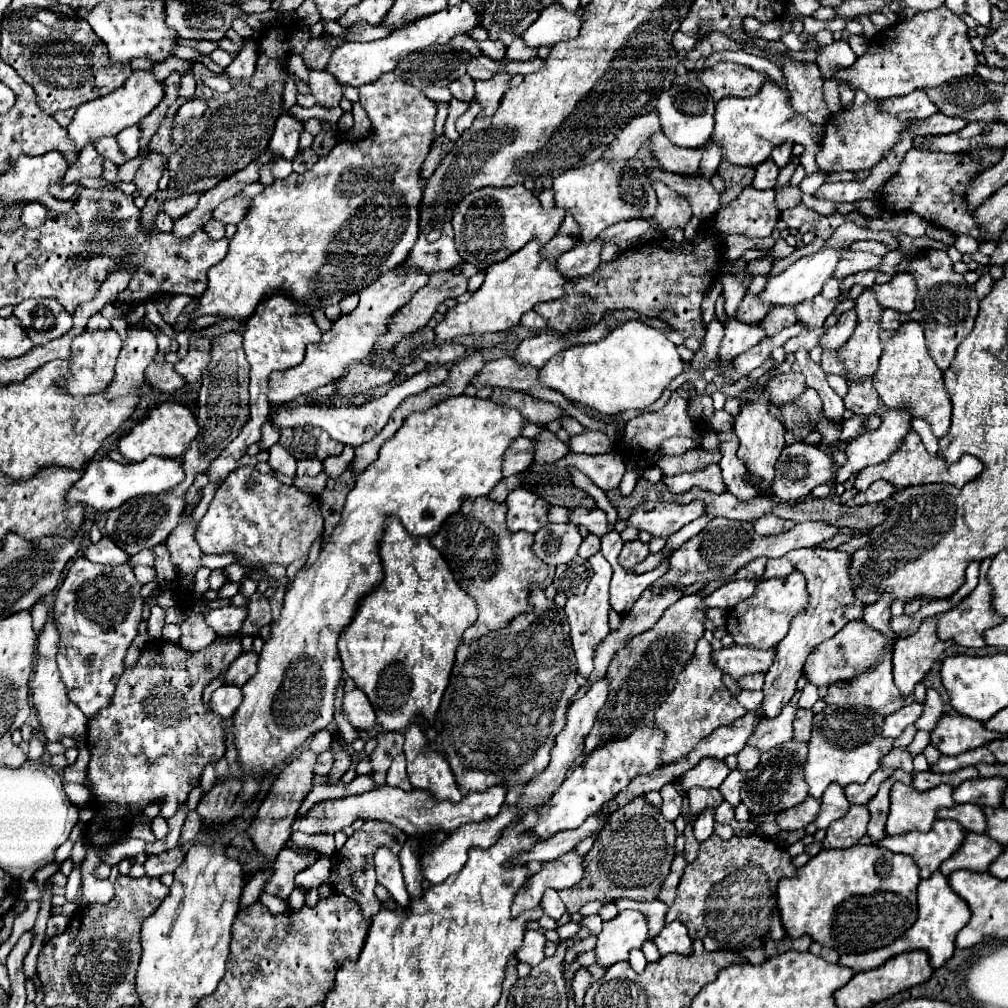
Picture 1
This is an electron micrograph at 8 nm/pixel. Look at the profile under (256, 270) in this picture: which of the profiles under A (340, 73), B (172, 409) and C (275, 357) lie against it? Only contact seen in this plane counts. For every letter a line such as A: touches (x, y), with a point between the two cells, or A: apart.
A: touches (377, 78)
B: apart
C: touches (258, 304)

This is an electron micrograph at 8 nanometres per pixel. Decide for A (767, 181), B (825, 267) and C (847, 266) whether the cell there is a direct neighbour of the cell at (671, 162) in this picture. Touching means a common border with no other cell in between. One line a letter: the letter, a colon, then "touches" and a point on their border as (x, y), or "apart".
A: apart
B: apart
C: apart

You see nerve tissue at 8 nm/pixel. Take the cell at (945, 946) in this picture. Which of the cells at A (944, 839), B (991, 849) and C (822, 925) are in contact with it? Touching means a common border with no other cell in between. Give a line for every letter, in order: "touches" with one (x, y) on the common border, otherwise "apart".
A: touches (930, 876)
B: touches (943, 873)
C: touches (896, 938)

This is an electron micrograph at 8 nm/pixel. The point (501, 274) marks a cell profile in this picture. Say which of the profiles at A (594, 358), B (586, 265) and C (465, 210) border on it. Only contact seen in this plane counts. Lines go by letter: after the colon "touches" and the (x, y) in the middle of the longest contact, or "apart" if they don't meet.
A: apart
B: touches (561, 271)
C: touches (515, 252)

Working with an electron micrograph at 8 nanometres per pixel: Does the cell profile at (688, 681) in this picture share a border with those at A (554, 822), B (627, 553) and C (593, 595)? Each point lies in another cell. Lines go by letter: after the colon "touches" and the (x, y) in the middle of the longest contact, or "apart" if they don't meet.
A: touches (663, 741)
B: apart
C: apart

